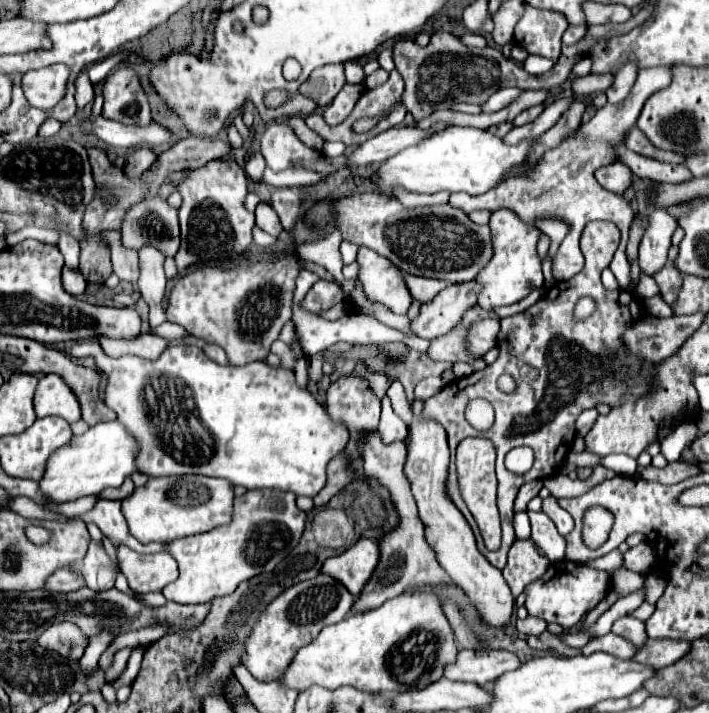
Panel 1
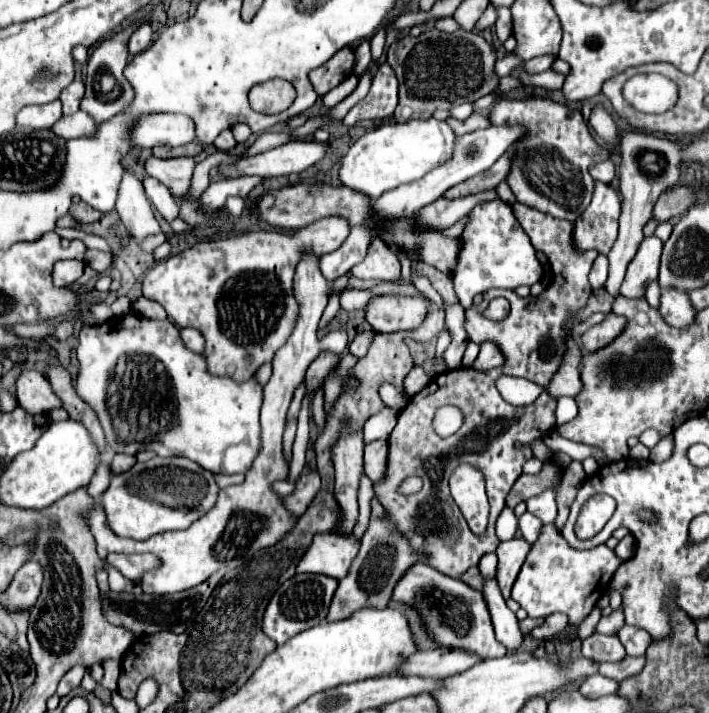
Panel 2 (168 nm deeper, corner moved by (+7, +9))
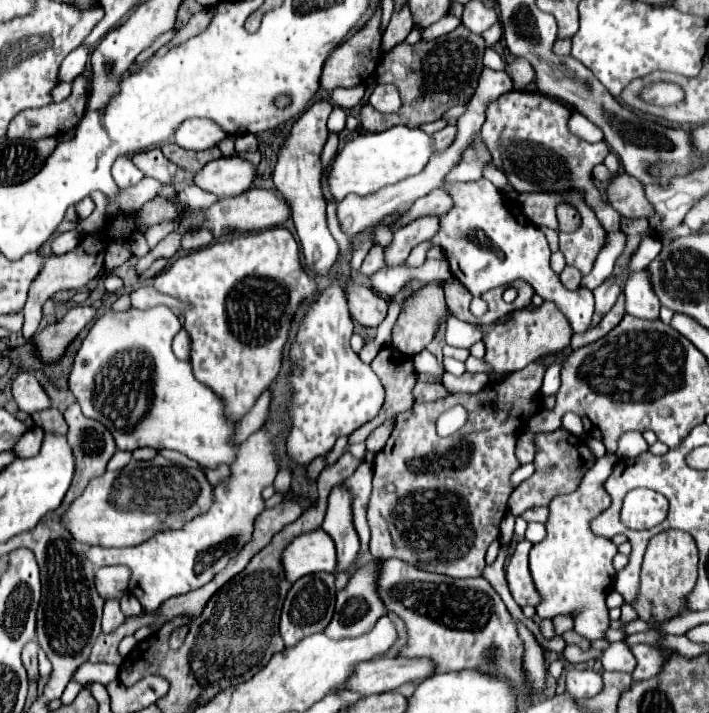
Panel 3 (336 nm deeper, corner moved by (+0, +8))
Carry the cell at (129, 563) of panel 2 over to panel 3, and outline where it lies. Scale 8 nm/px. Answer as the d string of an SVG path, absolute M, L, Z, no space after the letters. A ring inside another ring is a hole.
M122 565L102 567L96 571L96 591L100 597L120 599L128 589L128 569Z

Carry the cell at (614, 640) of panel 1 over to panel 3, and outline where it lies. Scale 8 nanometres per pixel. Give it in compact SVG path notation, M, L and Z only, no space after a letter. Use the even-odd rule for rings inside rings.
M620 641L620 643L612 643L606 651L602 651L602 665L606 671L632 673L636 667L636 659L632 657L632 651Z

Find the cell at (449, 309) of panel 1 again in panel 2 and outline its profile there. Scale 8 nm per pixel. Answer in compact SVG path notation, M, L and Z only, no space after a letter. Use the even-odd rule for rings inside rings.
M423 294L419 296L379 296L369 302L367 322L379 332L415 330L427 318L431 310L431 300Z

